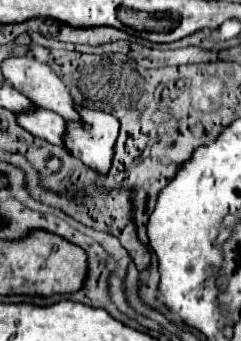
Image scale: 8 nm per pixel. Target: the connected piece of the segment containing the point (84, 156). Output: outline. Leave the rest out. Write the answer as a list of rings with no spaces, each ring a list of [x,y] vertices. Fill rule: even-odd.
[[[76,104],[80,114],[78,122],[66,122],[64,148],[84,164],[98,172],[108,172],[114,154],[114,142],[118,138],[120,122],[114,114],[90,110]],[[88,126],[88,130],[84,128]]]

